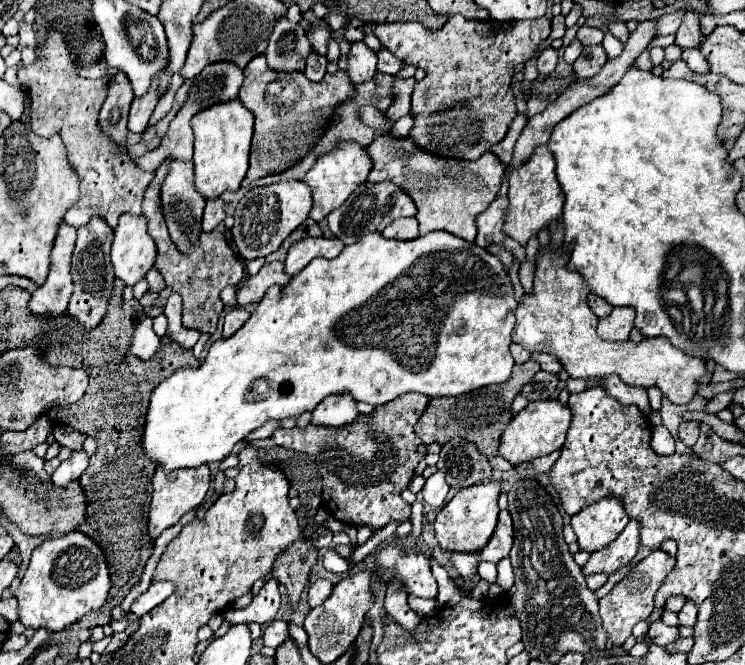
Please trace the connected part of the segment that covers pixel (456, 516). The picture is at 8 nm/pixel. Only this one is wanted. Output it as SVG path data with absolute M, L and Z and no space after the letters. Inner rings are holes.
M487 480L483 484L459 490L435 518L435 532L439 546L445 552L481 552L497 526L499 494L501 494L499 480Z

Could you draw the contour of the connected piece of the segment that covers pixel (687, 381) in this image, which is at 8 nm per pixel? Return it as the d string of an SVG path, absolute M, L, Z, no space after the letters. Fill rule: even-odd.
M545 246L537 254L537 272L533 294L525 294L517 308L517 324L513 330L513 342L521 344L529 352L547 352L555 356L571 378L595 378L617 374L631 386L657 386L673 404L687 404L697 394L697 380L705 374L701 358L687 356L683 350L671 346L667 338L641 340L639 344L627 340L623 344L611 344L597 336L597 316L587 304L587 286L583 278L567 268L567 252L563 246Z

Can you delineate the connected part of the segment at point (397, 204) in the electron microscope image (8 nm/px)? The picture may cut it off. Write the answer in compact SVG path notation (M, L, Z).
M365 182L365 184L357 186L357 190L339 208L331 210L327 220L329 220L329 228L335 234L335 238L343 240L345 244L353 244L369 232L383 232L383 228L397 218L415 216L415 214L417 214L415 202L401 188L397 188L397 184L393 184L393 182L379 182L379 184Z

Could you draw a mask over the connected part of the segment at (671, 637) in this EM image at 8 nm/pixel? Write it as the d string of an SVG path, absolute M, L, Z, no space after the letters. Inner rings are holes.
M659 620L659 622L655 622L655 624L649 628L647 636L651 638L653 644L657 644L657 646L667 646L667 644L675 642L681 634L679 634L679 628L667 626L667 624L663 624L663 622Z

